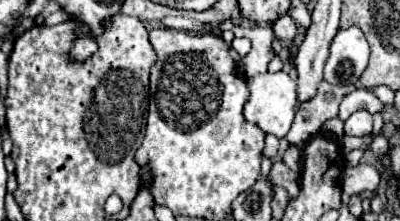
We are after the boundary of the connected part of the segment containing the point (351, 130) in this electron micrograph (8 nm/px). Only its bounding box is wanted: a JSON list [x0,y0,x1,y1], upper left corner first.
[344,109,372,137]

